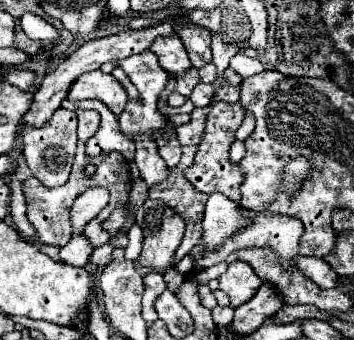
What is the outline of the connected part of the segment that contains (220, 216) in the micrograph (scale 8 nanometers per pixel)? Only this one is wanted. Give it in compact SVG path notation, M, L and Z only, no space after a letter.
M221 193L209 195L203 217L203 243L207 249L215 251L215 247L221 245L221 241L225 241L243 225L245 219L239 213L239 205L235 201L227 199Z

